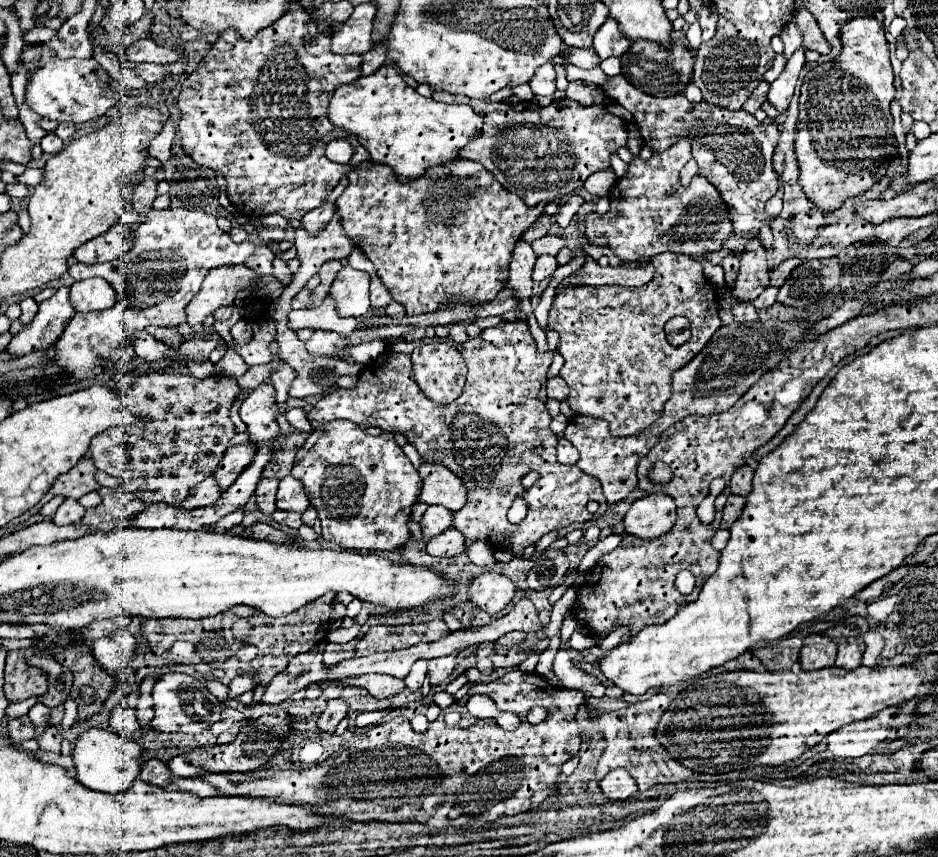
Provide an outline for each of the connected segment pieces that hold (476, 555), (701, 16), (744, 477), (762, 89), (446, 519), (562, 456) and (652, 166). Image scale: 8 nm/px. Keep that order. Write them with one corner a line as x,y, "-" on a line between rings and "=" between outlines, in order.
476,540
476,544
472,544
472,546
466,550
466,554
470,556
470,560
472,560
476,566
488,566
488,568
492,568
492,566
498,564
498,562
494,560
493,550
490,550
490,546
488,546
486,542
478,542
478,540
=
706,2
698,12
698,24
702,26
702,40
708,42
718,28
718,10
712,6
712,2
=
750,466
738,468
738,470
734,472
732,480
730,480
730,490
732,490
732,494
748,496
750,484
752,484
752,476
754,476
754,468
750,468
=
762,80
762,82
758,84
758,88
752,92
752,96
748,98
748,102
744,104
744,110
746,110
746,112
750,112
750,114
754,114
754,112
756,112
756,110
758,110
758,108
760,108
760,106
766,102
768,88
770,88
770,84
=
428,506
422,522
420,522
420,528
426,536
426,540
430,536
438,536
440,532
446,532
448,528
454,526
454,516
450,510
446,508
440,508
440,506
=
560,438
560,442
558,442
558,460
562,464
576,464
578,456
580,456
578,450
566,438
=
680,140
672,148
668,148
662,154
654,154
648,162
634,158
630,162
630,170
624,178
620,178
614,188
610,190
610,210
604,216
598,216
596,212
588,214
584,220
586,238
594,242
598,236
606,236
610,240
610,250
622,260
642,260
652,258
662,252
676,252
676,254
690,254
690,256
704,256
706,252
716,252
722,248
722,242
732,232
732,222
726,204
722,202
718,190
702,176
694,176
692,184
684,188
678,182
678,174
682,166
690,160
690,140

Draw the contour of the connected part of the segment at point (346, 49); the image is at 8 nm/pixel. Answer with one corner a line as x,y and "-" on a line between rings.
372,2
354,6
352,16
332,34
334,54
366,54
372,48
372,22
376,6

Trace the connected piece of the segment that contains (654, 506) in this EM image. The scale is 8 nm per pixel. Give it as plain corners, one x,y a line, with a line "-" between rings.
650,494
632,502
626,518
624,530
642,540
654,540
666,532
676,522
676,506
670,496

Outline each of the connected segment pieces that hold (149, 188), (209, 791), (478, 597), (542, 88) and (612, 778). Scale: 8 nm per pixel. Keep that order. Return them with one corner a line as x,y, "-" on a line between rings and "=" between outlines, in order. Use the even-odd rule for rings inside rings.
144,176
136,186
132,194
132,206
136,212
146,214
152,208
152,202
156,199
158,181
152,177
=
176,778
174,788
188,790
188,792
198,794
198,796
216,796
218,794
218,788
214,788
210,782
206,782
202,778
=
496,570
484,572
482,576
474,578
472,584
468,584
468,590
470,600
490,616
502,612
516,594
514,582
=
544,64
542,68
538,68
538,72
534,72
532,80
528,82
532,92
536,96
552,96
554,90
556,90
556,84
554,84
554,66
552,64
=
612,770
602,782
600,782
600,790
606,794
608,800
612,802
622,802
632,798
638,792
638,786
634,784
634,778
624,770

